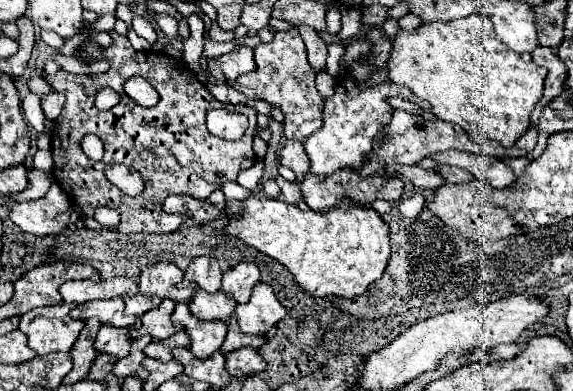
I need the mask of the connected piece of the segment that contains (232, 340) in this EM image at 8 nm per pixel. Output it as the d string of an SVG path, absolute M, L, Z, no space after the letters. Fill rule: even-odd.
M232 317L230 323L228 323L228 335L220 347L222 353L230 353L234 349L240 349L240 347L254 347L254 349L260 349L262 345L266 343L266 337L256 337L256 335L244 335L236 323L236 319Z

